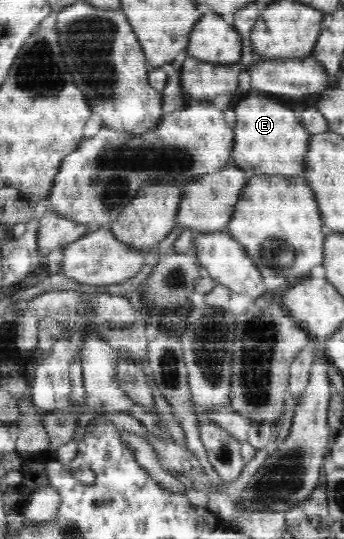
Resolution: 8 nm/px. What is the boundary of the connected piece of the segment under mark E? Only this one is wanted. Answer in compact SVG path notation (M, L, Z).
M251 92L245 99L238 102L233 108L236 114L236 144L232 157L234 157L235 166L241 167L249 172L249 175L283 175L295 176L302 175L307 170L308 144L311 143L311 133L300 124L300 118L296 116L294 110L288 106L282 106L279 102L266 100L265 94L256 94Z

